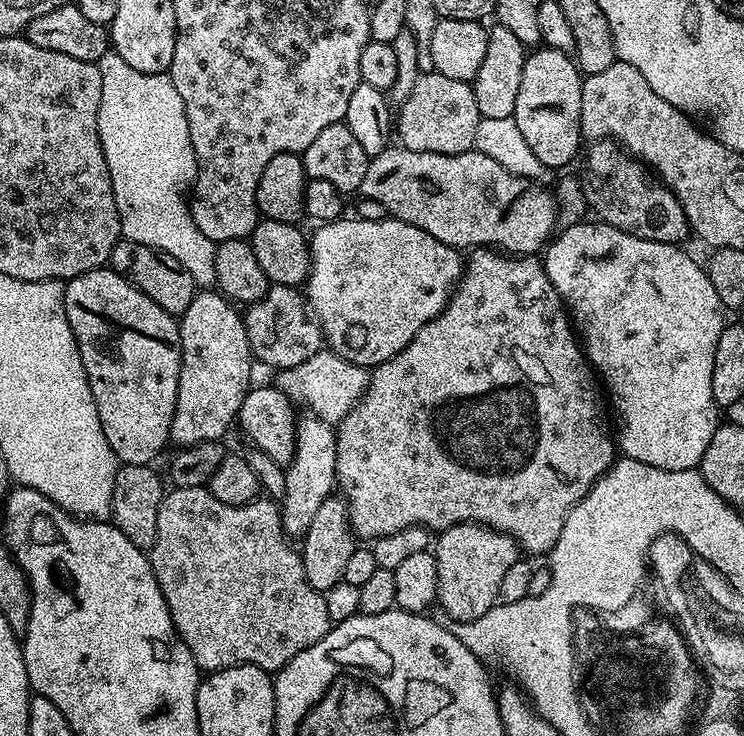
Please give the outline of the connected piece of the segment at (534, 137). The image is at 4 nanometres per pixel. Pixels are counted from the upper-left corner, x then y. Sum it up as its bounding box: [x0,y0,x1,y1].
[512,46,583,170]

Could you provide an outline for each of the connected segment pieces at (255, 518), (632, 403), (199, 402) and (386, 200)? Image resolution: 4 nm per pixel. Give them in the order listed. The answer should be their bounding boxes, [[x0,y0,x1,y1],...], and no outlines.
[[150,487,334,674],[542,222,726,470],[170,290,254,445],[359,146,558,256]]

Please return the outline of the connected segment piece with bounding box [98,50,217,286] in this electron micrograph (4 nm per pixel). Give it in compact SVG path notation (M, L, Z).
M109 50L98 61L102 74L102 102L98 110L98 134L102 150L106 154L106 166L110 170L110 182L114 190L114 202L120 215L120 235L125 240L142 242L142 246L154 246L170 258L182 262L186 274L194 278L197 286L216 283L214 254L217 241L206 238L198 226L194 226L188 213L190 185L196 179L196 155L190 142L190 130L186 122L186 110L178 90L174 90L171 75L163 72L146 74L134 70L114 50Z

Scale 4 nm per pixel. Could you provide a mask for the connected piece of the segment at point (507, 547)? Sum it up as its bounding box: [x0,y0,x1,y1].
[434,524,522,622]

